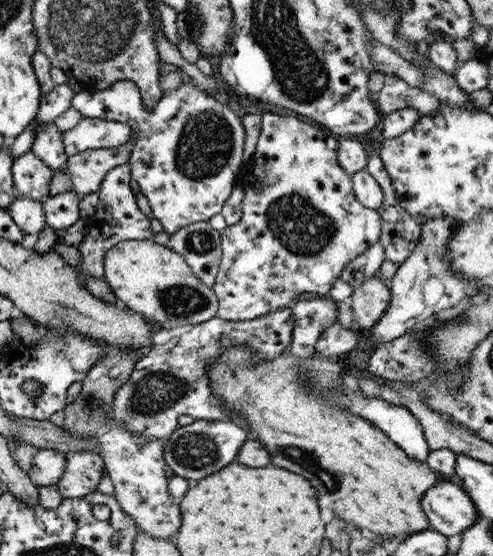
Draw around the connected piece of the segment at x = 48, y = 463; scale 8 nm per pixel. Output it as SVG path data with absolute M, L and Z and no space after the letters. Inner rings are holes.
M40 449L34 456L34 464L27 471L28 477L38 487L48 487L58 483L66 468L66 455L59 450Z

